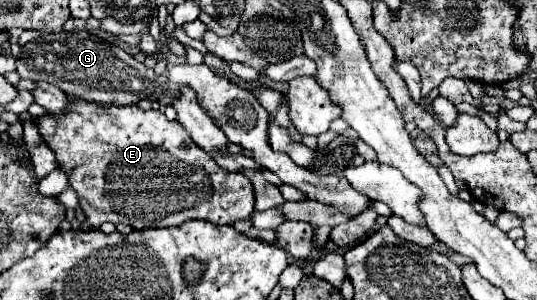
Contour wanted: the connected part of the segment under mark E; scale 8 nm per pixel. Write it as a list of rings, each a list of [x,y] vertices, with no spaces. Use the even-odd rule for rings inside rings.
[[[69,97],[71,113],[45,115],[39,119],[39,133],[55,153],[59,167],[65,171],[69,185],[77,191],[79,205],[91,227],[101,223],[127,223],[133,229],[171,227],[187,219],[207,219],[219,225],[231,225],[255,213],[253,185],[243,173],[227,173],[217,167],[203,149],[199,149],[179,121],[169,121],[161,111],[141,111],[137,105],[107,109],[95,103],[83,103]]]

